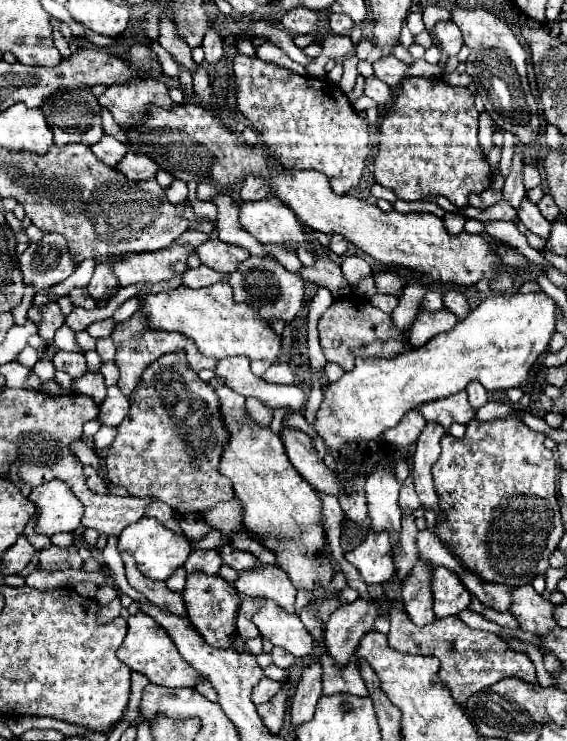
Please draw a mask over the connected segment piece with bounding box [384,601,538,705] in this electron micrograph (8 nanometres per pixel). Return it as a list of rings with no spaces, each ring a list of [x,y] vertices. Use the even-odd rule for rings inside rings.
[[[384,601],[384,603],[386,603],[386,613],[390,615],[390,625],[392,625],[388,633],[390,647],[396,647],[402,653],[438,657],[440,679],[450,689],[458,705],[464,705],[470,695],[498,683],[504,677],[520,677],[532,685],[538,685],[536,671],[530,657],[526,653],[510,649],[498,635],[486,633],[486,631],[474,631],[460,617],[436,619],[430,625],[414,627],[410,617],[402,609],[396,609],[392,601]]]

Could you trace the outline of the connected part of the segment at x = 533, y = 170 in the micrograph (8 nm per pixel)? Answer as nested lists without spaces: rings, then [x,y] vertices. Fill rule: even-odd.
[[[524,165],[524,169],[522,169],[522,177],[524,177],[524,185],[526,185],[526,189],[532,189],[532,187],[540,185],[540,181],[542,181],[540,171],[538,171],[536,165]]]

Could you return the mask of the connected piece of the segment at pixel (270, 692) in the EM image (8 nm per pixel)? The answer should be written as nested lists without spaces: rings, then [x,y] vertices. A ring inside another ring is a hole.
[[[262,677],[260,683],[258,683],[258,685],[254,687],[254,691],[252,691],[252,701],[254,701],[256,705],[266,703],[266,701],[270,701],[280,689],[282,689],[282,683],[280,683],[280,681],[274,681],[274,679],[270,679],[270,677]]]

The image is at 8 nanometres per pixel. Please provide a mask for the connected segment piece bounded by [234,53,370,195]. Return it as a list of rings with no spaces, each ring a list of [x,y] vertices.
[[[242,53],[234,59],[234,77],[236,77],[236,97],[238,109],[248,117],[260,141],[266,145],[268,155],[280,159],[284,169],[316,169],[322,171],[334,189],[334,193],[348,193],[356,187],[364,173],[364,159],[368,157],[368,123],[352,109],[348,97],[332,81],[316,81],[304,75],[298,75],[276,63],[266,63],[258,57],[246,57]]]

